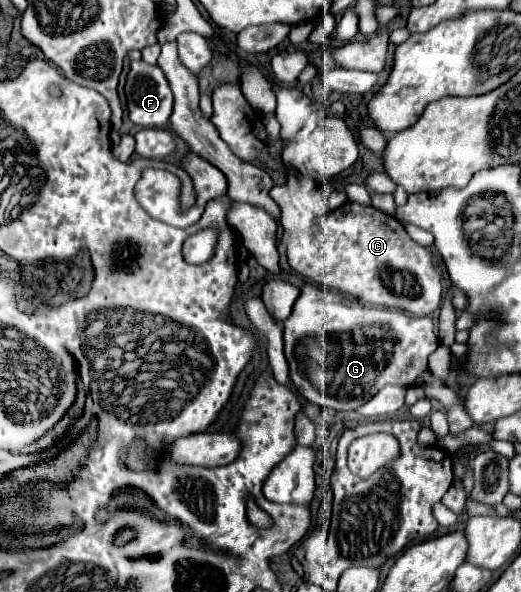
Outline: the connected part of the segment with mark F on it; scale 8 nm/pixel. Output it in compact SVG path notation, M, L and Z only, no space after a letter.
M134 60L126 80L126 100L130 120L138 126L166 126L172 114L172 90L158 66Z

